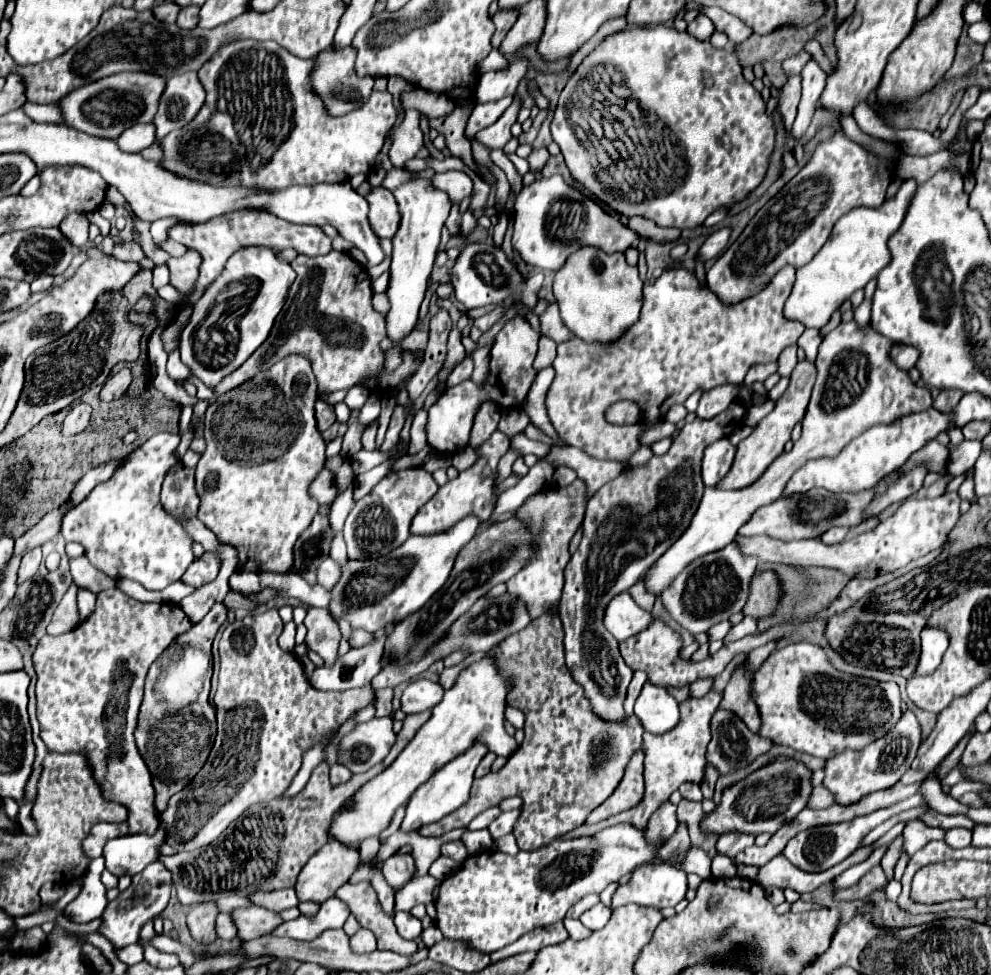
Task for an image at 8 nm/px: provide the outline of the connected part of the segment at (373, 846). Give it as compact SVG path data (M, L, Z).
M376 836L364 839L359 847L360 862L371 863L376 858L379 848L380 842Z

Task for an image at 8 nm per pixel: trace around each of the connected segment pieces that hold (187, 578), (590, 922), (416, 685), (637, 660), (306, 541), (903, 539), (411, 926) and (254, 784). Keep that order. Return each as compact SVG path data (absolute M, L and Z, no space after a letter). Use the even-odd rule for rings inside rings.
M205 553L203 557L193 561L193 565L187 569L187 573L181 577L181 581L191 587L201 587L205 583L211 583L217 577L217 571L219 571L217 555Z
M597 903L597 905L591 907L589 911L585 911L585 913L579 917L579 921L581 921L585 927L589 927L591 931L599 931L599 929L603 929L603 927L607 925L609 917L611 917L611 909L605 907L603 903Z
M427 679L411 681L409 687L403 691L401 711L405 715L411 715L433 709L443 699L443 693L445 693L443 687L435 681L427 681Z
M653 617L653 623L649 623L649 627L637 635L633 635L633 639L625 639L619 643L619 651L621 651L621 657L625 659L625 663L631 667L631 669L641 669L647 673L647 681L657 685L657 687L683 687L683 685L691 685L695 683L697 679L707 679L707 677L717 677L725 665L737 655L737 653L749 653L751 649L759 647L759 645L765 645L774 638L782 637L793 633L796 629L795 624L783 624L775 626L764 633L757 633L757 635L749 635L749 637L743 637L741 641L735 641L735 643L727 643L723 645L715 655L711 655L709 659L705 659L703 663L693 663L693 661L685 661L679 657L681 653L681 647L683 647L683 641L681 641L681 635L677 631L673 631L671 627L667 627L665 621Z
M321 513L315 515L313 523L299 535L295 547L293 547L293 557L295 557L295 567L299 569L299 575L315 585L315 571L319 563L329 555L329 545L331 545L331 529L329 529L329 519Z
M957 491L943 493L937 499L907 499L889 519L879 523L873 531L861 533L839 545L823 545L819 539L803 539L803 541L785 543L785 541L777 541L769 537L745 539L741 535L737 535L733 541L737 543L741 555L755 557L759 563L767 563L767 565L783 563L783 565L795 565L795 567L825 567L825 569L835 569L847 575L849 579L877 577L881 571L881 565L883 565L883 575L885 575L939 549L945 543L947 533L953 529L953 525L959 519L959 503L961 503L961 497Z
M397 911L395 913L395 927L399 931L399 935L407 941L411 939L417 939L421 935L421 921L415 919L411 913L401 913Z
M269 609L269 611L265 611L265 613L247 615L247 617L243 617L241 621L235 621L235 623L227 625L225 631L223 631L223 635L221 635L221 641L219 641L221 671L219 671L217 693L215 693L215 697L213 697L215 711L217 711L217 737L215 737L213 749L211 749L209 759L207 759L207 763L203 765L203 769L195 775L195 779L189 783L189 787L185 787L181 793L175 793L175 795L169 799L169 807L167 807L167 811L163 813L163 817L169 817L169 819L163 819L163 821L165 821L165 829L167 829L167 833L169 833L169 845L171 845L173 849L189 851L189 849L205 847L205 845L209 845L211 841L215 841L215 839L229 827L231 821L235 821L237 817L241 817L241 813L243 813L249 805L269 803L269 801L281 797L281 795L285 793L285 789L291 785L293 777L297 775L297 771L299 771L299 767L301 767L301 755L303 755L311 745L315 745L317 741L321 741L327 731L331 731L333 727L345 723L355 711L367 707L367 705L373 701L373 687L371 687L371 685L369 685L369 687L359 687L359 689L347 689L347 691L319 691L319 689L315 689L315 687L307 681L299 657L297 657L295 653L283 651L283 649L277 645L277 637L281 635L281 629L283 629L283 621L281 621L277 609Z

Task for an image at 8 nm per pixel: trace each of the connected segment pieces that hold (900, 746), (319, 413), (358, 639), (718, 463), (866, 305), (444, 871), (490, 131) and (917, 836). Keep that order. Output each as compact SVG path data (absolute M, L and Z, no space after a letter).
M903 711L897 725L891 727L889 733L883 735L881 739L869 743L865 749L841 751L841 755L829 757L823 765L825 769L823 787L833 793L837 805L857 803L861 801L861 797L873 791L883 791L893 787L903 777L903 773L911 767L919 745L921 745L921 725L911 711Z
M317 401L315 403L315 419L317 419L317 429L325 431L335 423L335 411L327 403Z
M351 629L349 645L351 645L351 647L361 647L361 645L369 643L371 639L373 639L373 637L371 637L371 633L367 633L367 631L363 631L363 629Z
M729 439L713 441L709 447L705 447L705 455L701 461L701 477L707 487L717 487L719 479L729 473L733 459L735 459L735 447L729 443Z
M863 299L863 303L855 309L855 319L861 327L871 323L871 299Z
M441 855L441 857L431 865L429 875L435 877L435 879L439 879L439 881L443 881L445 877L453 875L453 871L457 871L457 867L461 867L461 863L457 863L457 861L453 861L453 859Z
M515 97L515 101L507 107L507 111L489 127L481 129L475 137L477 141L481 141L483 145L487 145L489 149L503 149L505 143L511 139L511 125L517 121L521 109L521 97Z
M909 821L905 831L903 831L903 839L905 839L905 851L909 855L913 855L913 851L919 851L921 847L925 847L929 841L933 839L943 839L945 837L945 829L933 829L933 827L925 827L925 823L921 821Z

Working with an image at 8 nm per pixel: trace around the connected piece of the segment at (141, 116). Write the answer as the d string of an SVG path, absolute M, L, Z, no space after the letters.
M119 73L105 77L101 81L95 81L87 87L79 87L77 91L69 93L59 105L63 107L63 115L69 127L77 131L85 131L87 135L105 137L105 139L117 139L125 129L137 125L137 123L151 123L161 91L165 89L165 77L155 73Z

